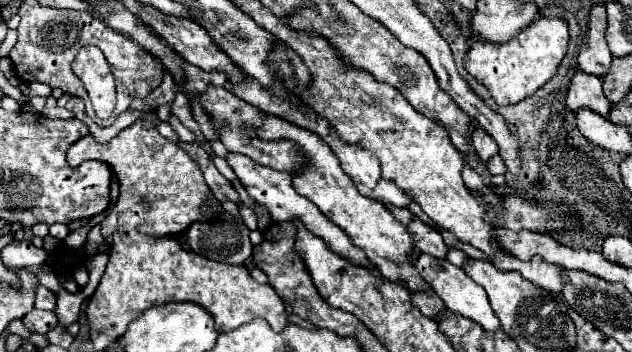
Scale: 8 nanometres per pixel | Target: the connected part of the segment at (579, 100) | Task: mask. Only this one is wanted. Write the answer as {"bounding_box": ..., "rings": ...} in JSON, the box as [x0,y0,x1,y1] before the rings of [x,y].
{"bounding_box":[565,71,611,117],"rings":[[[577,71],[569,83],[569,91],[567,91],[567,99],[565,99],[567,107],[577,113],[579,109],[587,107],[595,113],[599,113],[601,117],[609,115],[611,103],[603,93],[603,83],[599,77],[595,75],[587,75]]]}

